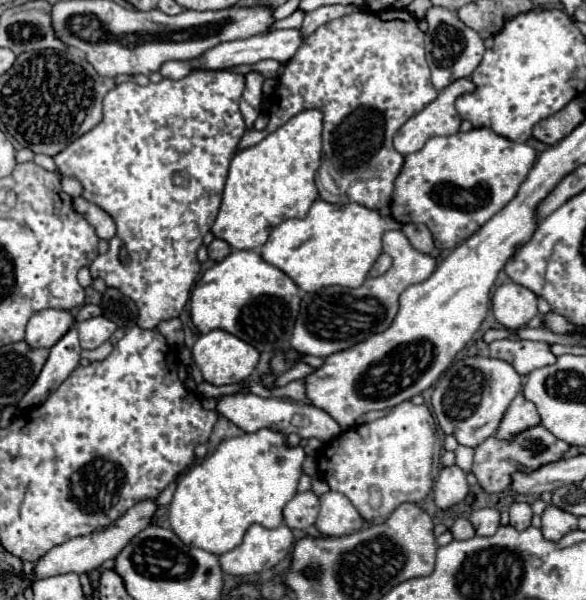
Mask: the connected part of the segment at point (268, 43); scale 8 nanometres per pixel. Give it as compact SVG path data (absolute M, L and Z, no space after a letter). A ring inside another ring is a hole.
M301 29L269 31L269 33L263 33L263 35L249 37L249 39L219 43L217 47L205 51L205 55L201 55L201 59L191 59L189 63L165 63L165 67L161 67L161 75L167 77L167 79L181 79L181 77L189 75L191 69L227 69L227 67L233 67L233 65L253 65L253 63L259 63L263 59L275 59L279 63L287 63L297 53L301 43L303 43Z

